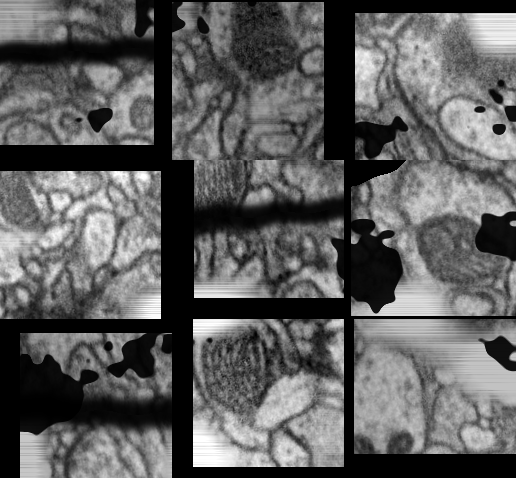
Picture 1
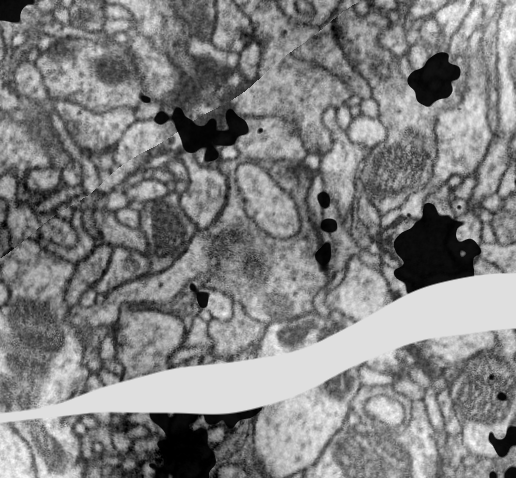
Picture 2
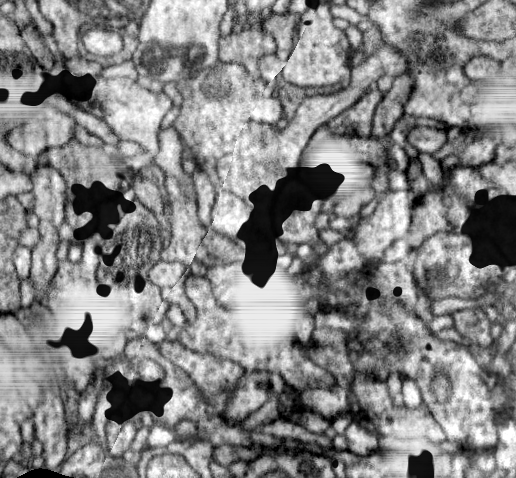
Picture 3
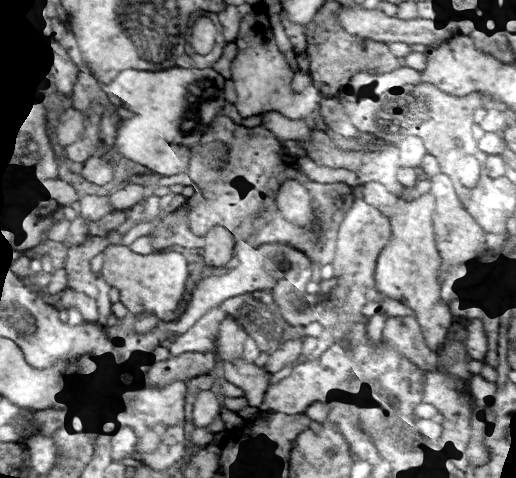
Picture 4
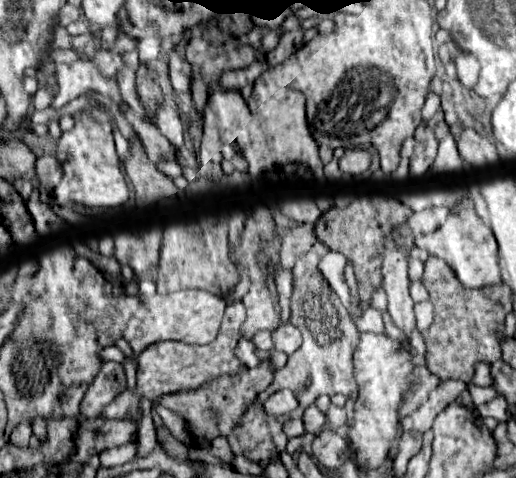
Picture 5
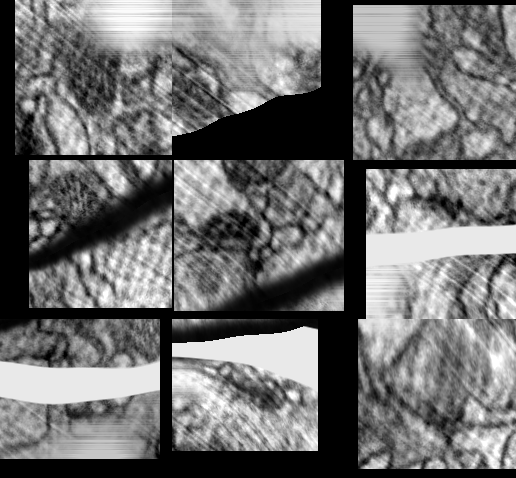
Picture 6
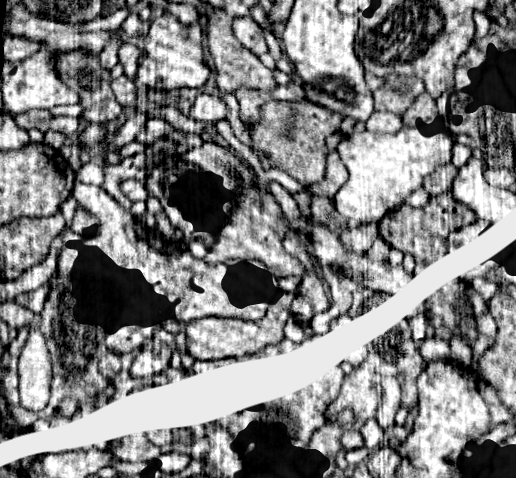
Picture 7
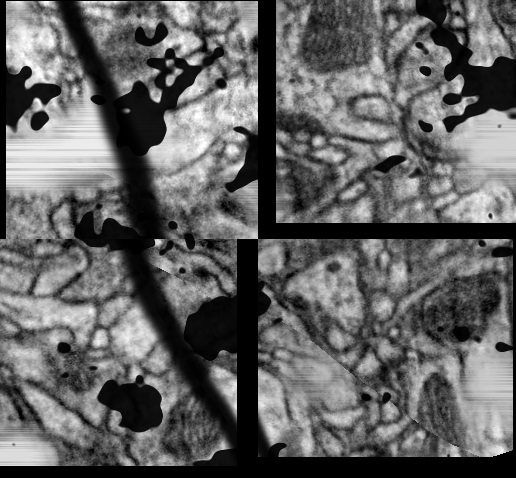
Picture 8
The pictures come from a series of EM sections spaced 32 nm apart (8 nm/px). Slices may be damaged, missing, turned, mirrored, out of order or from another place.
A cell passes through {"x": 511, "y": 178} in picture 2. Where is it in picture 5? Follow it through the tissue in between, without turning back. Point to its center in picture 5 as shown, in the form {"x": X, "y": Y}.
{"x": 424, "y": 312}

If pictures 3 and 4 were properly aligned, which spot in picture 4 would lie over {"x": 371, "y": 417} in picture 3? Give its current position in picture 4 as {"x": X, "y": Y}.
{"x": 458, "y": 396}

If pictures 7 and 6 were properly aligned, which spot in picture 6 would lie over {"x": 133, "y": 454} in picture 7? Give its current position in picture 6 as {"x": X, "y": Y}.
{"x": 166, "y": 141}

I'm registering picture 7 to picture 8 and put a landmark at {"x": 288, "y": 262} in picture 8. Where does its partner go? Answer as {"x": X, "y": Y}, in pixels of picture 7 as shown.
{"x": 192, "y": 99}

